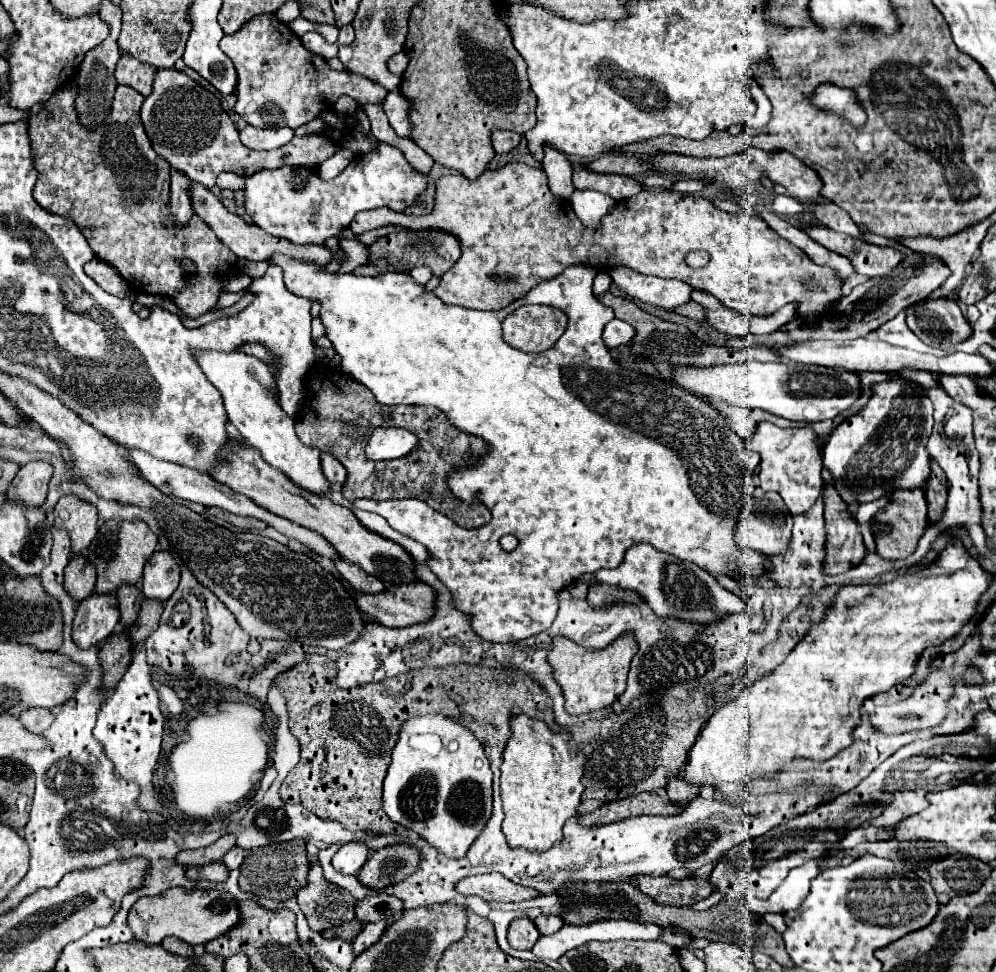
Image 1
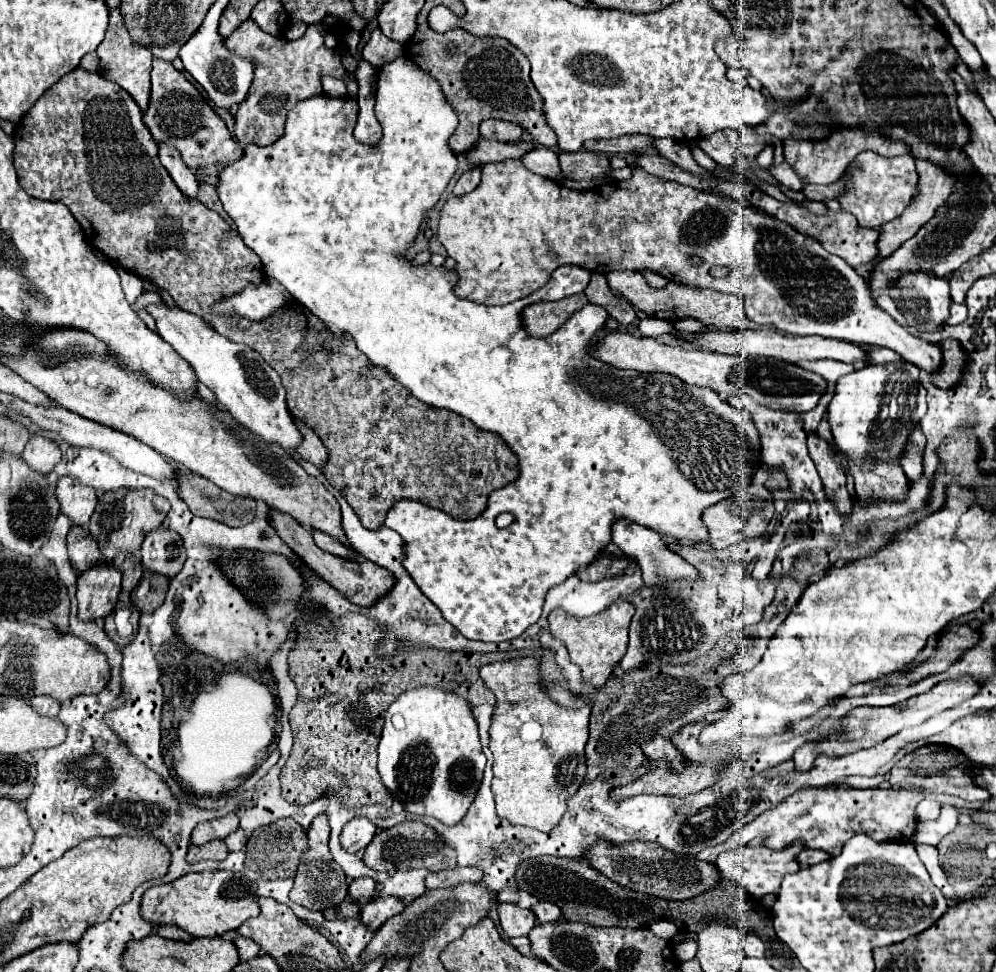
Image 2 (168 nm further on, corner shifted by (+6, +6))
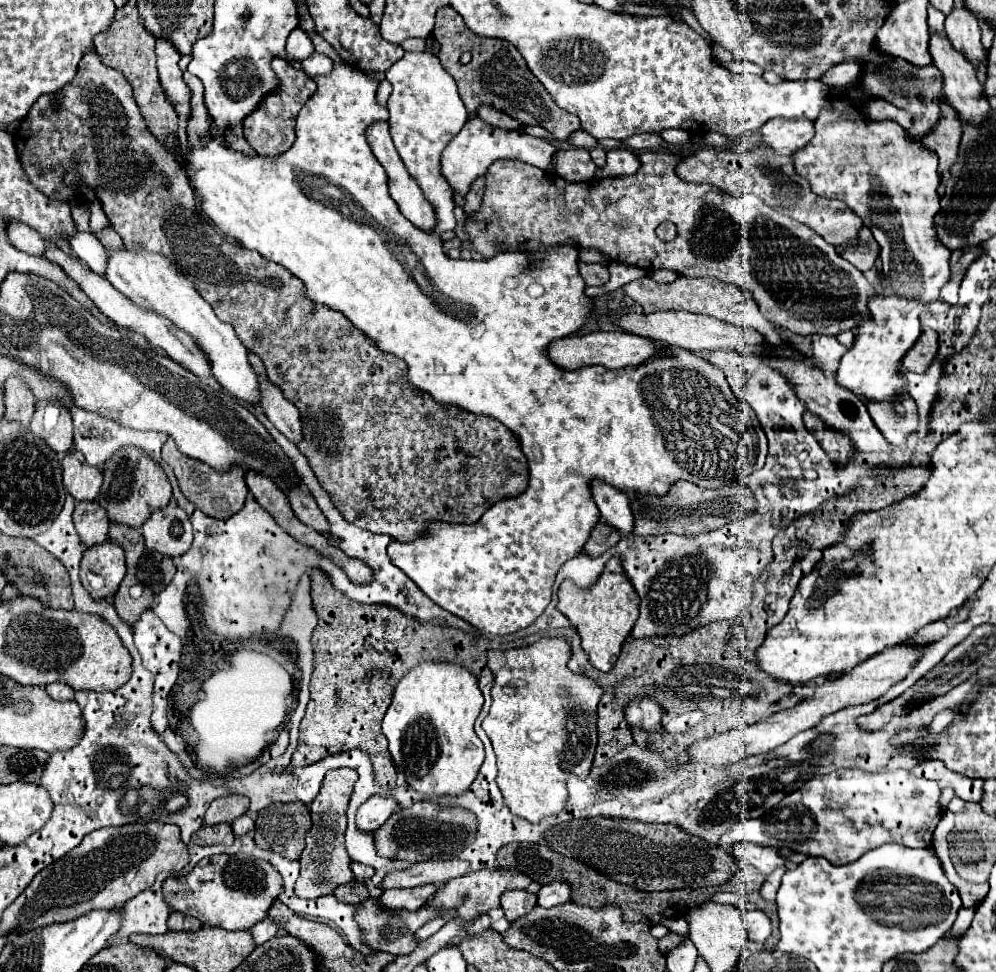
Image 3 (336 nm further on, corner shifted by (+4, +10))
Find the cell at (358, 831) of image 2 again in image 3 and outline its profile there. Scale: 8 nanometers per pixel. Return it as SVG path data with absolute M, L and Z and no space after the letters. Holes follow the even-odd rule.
M372 795L360 809L356 815L356 823L358 829L362 831L376 831L380 825L386 823L386 819L398 809L398 803L394 797L390 795Z

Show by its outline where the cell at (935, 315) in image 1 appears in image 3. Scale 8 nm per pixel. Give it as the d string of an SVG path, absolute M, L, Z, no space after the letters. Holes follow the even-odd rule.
M830 95L828 97L830 103L832 103L832 109L830 111L822 111L818 115L818 119L814 121L816 123L816 135L812 137L812 140L808 145L804 145L804 149L796 151L792 155L794 159L794 165L796 165L796 171L806 177L812 185L812 191L818 195L818 197L826 197L826 199L838 199L838 201L844 201L858 217L862 217L864 225L872 231L876 243L880 245L880 267L882 267L882 275L884 275L884 281L888 281L888 285L892 285L900 295L912 295L914 299L918 301L936 301L938 299L938 293L940 293L940 287L948 281L950 277L950 267L948 267L948 259L950 259L950 249L942 245L942 241L938 239L936 235L936 225L934 225L934 217L936 213L940 211L940 195L938 195L938 185L940 185L940 175L938 175L938 157L934 151L926 149L922 145L922 141L914 141L908 137L908 131L904 127L900 127L896 121L892 119L884 119L884 121L874 121L868 117L868 113L864 109L858 109L854 107L848 97L842 97L842 95Z

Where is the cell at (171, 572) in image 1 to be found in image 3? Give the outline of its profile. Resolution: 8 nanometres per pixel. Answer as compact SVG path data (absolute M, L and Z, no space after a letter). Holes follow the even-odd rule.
M176 503L156 509L142 525L142 535L146 539L146 547L156 549L168 557L186 553L194 539L188 513Z

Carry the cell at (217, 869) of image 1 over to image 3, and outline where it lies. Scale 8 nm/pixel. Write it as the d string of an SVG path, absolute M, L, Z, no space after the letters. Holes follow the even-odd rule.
M218 823L218 825L204 825L198 833L192 835L194 843L200 845L214 845L214 843L224 843L224 845L232 845L234 841L234 833L230 829L228 823Z

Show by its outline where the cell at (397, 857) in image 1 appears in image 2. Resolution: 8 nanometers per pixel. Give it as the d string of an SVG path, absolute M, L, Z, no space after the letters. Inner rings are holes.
M408 821L384 831L378 831L370 845L364 849L362 861L372 871L408 871L424 867L430 871L444 871L456 867L456 853L434 833L432 827L426 827L420 821Z

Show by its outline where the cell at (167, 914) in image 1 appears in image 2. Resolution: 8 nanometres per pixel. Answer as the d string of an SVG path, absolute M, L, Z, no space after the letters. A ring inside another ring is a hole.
M202 871L202 873L188 873L172 883L150 887L142 895L140 903L140 915L144 921L152 925L176 925L190 933L192 937L220 937L222 933L238 929L246 919L258 917L258 905L256 905L256 885L248 881L244 873L232 873L232 871Z

